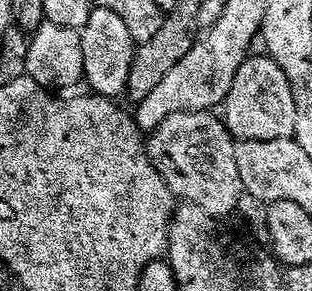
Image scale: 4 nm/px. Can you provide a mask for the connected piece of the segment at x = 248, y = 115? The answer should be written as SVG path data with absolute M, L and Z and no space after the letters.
M249 54L242 62L242 66L238 66L238 70L234 74L234 82L230 82L230 90L222 105L222 119L228 127L228 131L237 141L286 139L295 133L296 107L294 98L290 98L290 86L286 74L282 74L282 70L275 64L271 56Z

